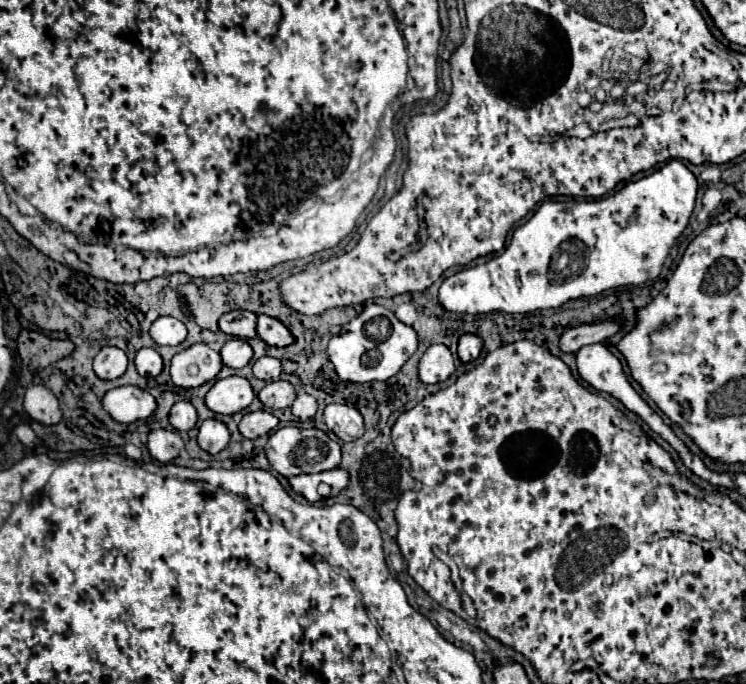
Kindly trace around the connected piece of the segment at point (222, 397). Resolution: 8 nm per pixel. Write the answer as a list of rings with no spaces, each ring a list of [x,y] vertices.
[[[233,375],[227,379],[219,379],[207,393],[205,403],[213,413],[235,415],[235,413],[243,411],[245,407],[249,407],[253,397],[255,397],[255,393],[253,393],[249,381]]]

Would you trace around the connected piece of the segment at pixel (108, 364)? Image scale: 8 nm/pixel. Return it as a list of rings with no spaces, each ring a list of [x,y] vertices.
[[[103,347],[93,363],[99,379],[117,379],[127,369],[127,355],[117,347]]]

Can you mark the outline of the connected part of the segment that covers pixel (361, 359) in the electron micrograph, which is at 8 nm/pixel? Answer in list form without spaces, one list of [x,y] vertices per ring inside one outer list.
[[[371,303],[365,311],[347,323],[345,331],[331,337],[327,345],[329,361],[333,363],[337,375],[343,381],[369,383],[369,381],[387,381],[397,375],[403,363],[417,351],[417,335],[413,327],[403,325],[393,311]]]

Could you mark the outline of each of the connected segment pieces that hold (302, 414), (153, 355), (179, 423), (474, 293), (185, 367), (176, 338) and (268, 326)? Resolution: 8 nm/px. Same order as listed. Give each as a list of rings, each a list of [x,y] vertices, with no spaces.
[[[299,393],[291,405],[291,413],[295,417],[299,417],[301,421],[311,419],[315,415],[315,411],[317,411],[317,401],[315,401],[315,397],[311,397],[307,393]]]
[[[141,349],[135,355],[135,367],[143,377],[157,377],[163,369],[163,361],[155,349]]]
[[[179,401],[171,407],[169,413],[169,423],[177,429],[177,431],[187,431],[193,429],[197,423],[197,411],[189,401]]]
[[[673,159],[655,173],[631,181],[621,191],[601,199],[545,201],[527,223],[515,229],[513,241],[503,251],[503,255],[499,255],[495,261],[469,267],[447,277],[439,287],[439,303],[451,313],[529,313],[535,309],[555,309],[569,299],[591,297],[613,287],[643,285],[645,281],[659,277],[669,249],[689,225],[695,197],[695,175],[681,161]]]
[[[197,343],[171,359],[171,379],[177,387],[193,389],[215,379],[221,367],[221,355],[209,345]]]
[[[157,317],[149,333],[157,345],[179,345],[187,337],[187,327],[175,317]]]
[[[269,315],[257,317],[257,335],[273,347],[287,347],[289,343],[293,343],[293,335],[289,333],[289,329]]]

